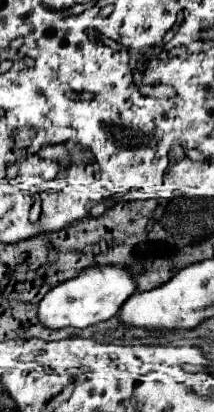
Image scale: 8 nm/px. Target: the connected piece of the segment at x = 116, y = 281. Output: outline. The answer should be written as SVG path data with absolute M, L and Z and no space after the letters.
M122 265L92 267L50 289L38 305L38 317L40 323L48 329L62 329L62 327L84 329L88 325L108 321L110 317L114 317L124 305L124 301L134 295L134 291L136 291L136 281L128 267Z

